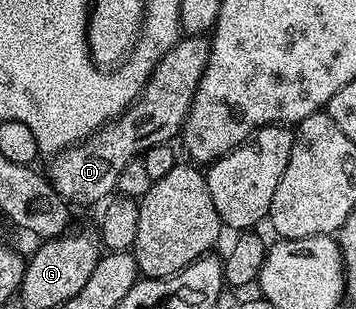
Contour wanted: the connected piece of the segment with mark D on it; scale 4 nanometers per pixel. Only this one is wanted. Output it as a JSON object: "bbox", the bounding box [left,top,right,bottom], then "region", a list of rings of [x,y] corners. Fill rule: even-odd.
{"bbox":[48,36,210,207],"region":[[[186,36],[170,48],[156,64],[142,93],[121,116],[49,159],[48,177],[54,191],[75,207],[109,199],[115,193],[120,171],[132,159],[145,154],[148,148],[165,146],[179,137],[209,55],[210,39],[206,36]]]}

